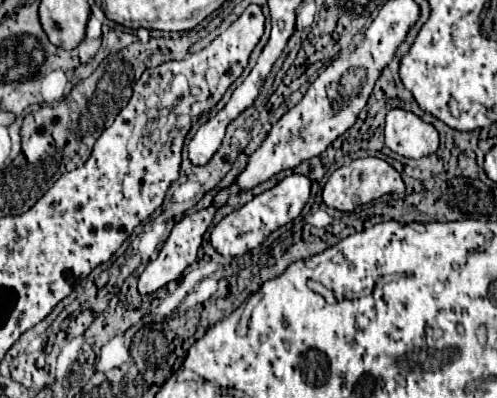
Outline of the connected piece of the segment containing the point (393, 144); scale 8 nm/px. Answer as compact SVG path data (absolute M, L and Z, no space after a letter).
M392 109L386 115L384 137L386 137L386 147L410 159L430 155L438 149L436 129L404 109Z

